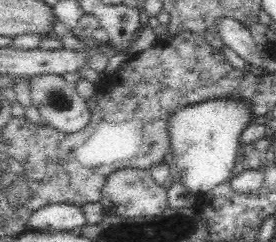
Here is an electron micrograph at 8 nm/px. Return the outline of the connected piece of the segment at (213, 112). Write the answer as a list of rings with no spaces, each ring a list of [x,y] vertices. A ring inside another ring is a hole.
[[[219,99],[201,102],[197,106],[187,106],[170,118],[170,152],[179,170],[179,180],[187,192],[198,196],[230,180],[240,147],[239,135],[254,117],[248,104],[244,104],[241,99]]]

